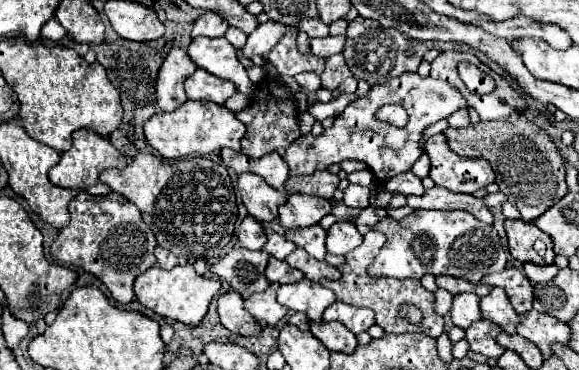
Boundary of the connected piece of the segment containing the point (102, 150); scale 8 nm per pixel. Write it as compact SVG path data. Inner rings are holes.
M77 130L73 134L73 144L71 148L61 156L59 164L53 166L49 170L49 180L55 184L55 186L61 186L61 188L75 188L75 190L89 190L93 184L99 182L99 174L105 170L105 168L125 168L127 162L125 162L125 156L103 136L99 136L97 132L91 132L91 130Z

